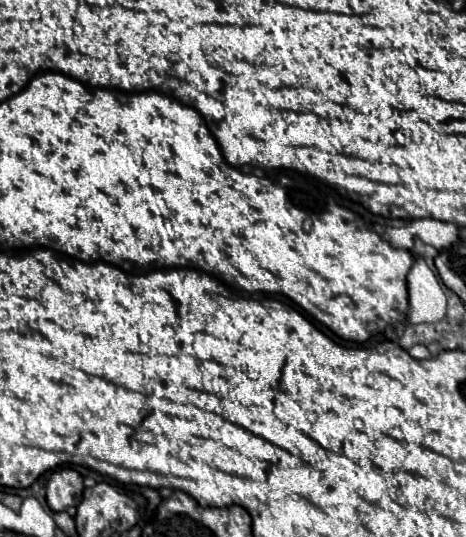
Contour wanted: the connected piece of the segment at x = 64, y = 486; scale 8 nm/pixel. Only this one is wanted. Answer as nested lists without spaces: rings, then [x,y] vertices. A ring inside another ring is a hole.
[[[74,469],[54,471],[46,485],[46,501],[52,511],[66,511],[68,507],[76,507],[82,497],[82,475]]]

